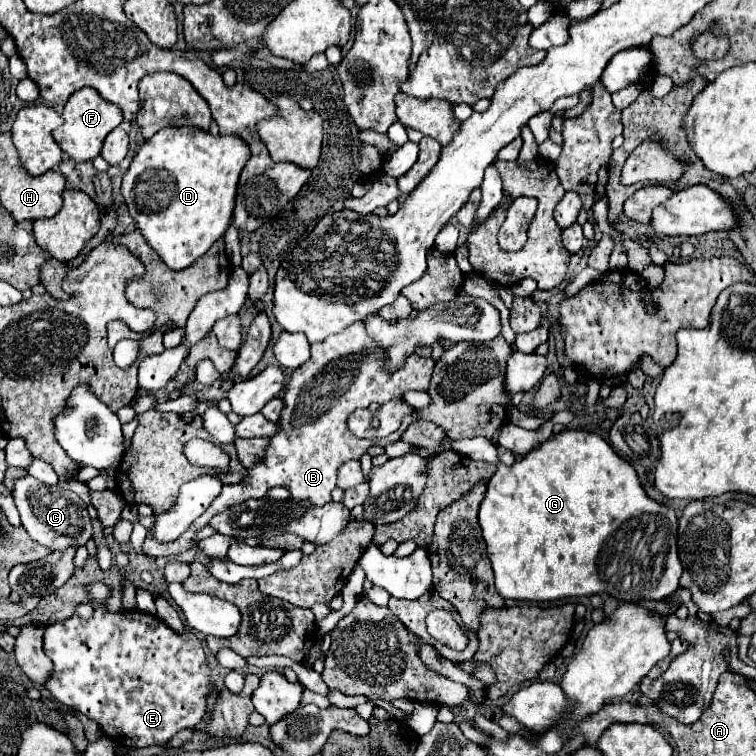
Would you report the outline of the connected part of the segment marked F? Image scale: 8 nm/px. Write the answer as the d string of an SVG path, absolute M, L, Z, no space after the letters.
M82 87L76 93L70 95L68 103L64 105L62 111L64 123L52 131L56 143L60 145L60 149L74 161L82 163L82 161L92 161L94 157L100 155L102 149L102 141L104 137L116 129L122 123L122 111L118 105L106 101L100 97L100 93L92 87Z

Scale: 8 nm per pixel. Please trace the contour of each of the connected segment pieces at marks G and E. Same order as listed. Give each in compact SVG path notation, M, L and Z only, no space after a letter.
M562 431L548 441L544 441L540 447L532 449L528 455L524 455L520 461L514 465L498 465L494 477L488 481L486 497L480 505L480 527L482 527L482 537L488 547L488 559L494 569L494 579L496 579L496 589L504 599L514 599L514 601L556 601L556 599L568 599L568 597L592 597L592 595L606 595L608 593L608 583L604 581L600 573L600 555L606 543L610 543L610 595L616 597L618 601L642 601L642 599L664 599L672 595L678 589L678 581L682 575L682 565L678 559L678 517L674 509L660 505L658 501L650 499L634 471L634 467L626 461L622 461L612 447L596 433L586 433L586 431Z
M94 583L88 591L92 597L90 603L94 605L92 619L82 621L78 617L70 617L62 623L46 627L44 653L54 663L54 673L46 681L46 689L56 701L96 721L102 733L120 747L138 749L148 745L164 745L180 729L196 727L206 715L208 697L212 693L212 671L200 639L188 629L176 633L162 619L140 611L106 613L100 605L106 597L106 587Z

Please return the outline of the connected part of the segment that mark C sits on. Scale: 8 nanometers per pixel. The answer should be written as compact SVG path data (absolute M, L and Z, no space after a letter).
M26 475L24 479L18 479L14 483L14 503L20 511L22 527L28 531L28 535L48 547L50 551L58 549L70 549L70 545L86 545L92 539L92 521L88 515L86 505L76 493L70 493L68 489L62 489L60 485L46 487L38 479Z

